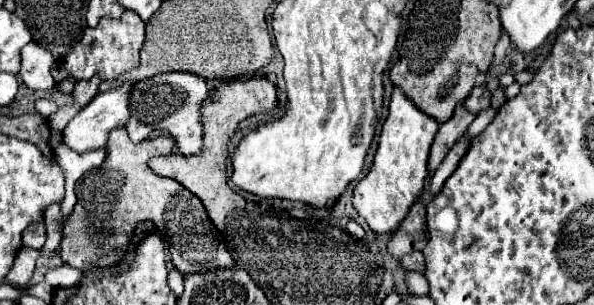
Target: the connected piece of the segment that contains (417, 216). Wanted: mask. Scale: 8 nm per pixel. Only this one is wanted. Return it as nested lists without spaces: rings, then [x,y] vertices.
[[[415,202],[411,212],[407,214],[407,218],[403,220],[403,224],[397,228],[397,232],[393,234],[393,238],[387,244],[387,250],[391,256],[395,256],[399,260],[405,254],[411,254],[415,250],[425,248],[425,244],[429,240],[425,216],[427,216],[425,204]]]

